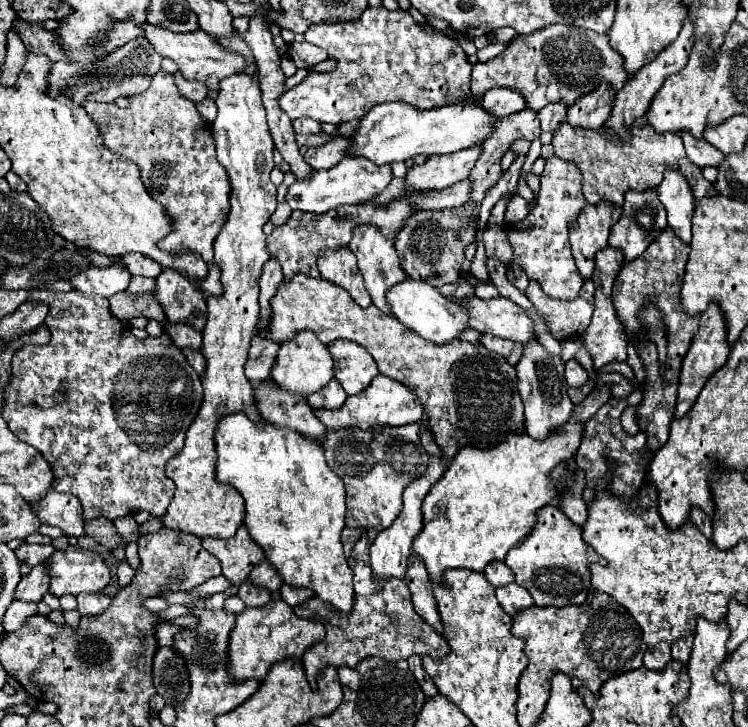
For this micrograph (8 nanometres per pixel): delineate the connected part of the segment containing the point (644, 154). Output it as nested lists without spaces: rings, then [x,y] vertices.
[[[638,118],[632,124],[630,146],[628,142],[616,140],[614,132],[610,132],[608,126],[600,130],[584,130],[584,128],[572,126],[568,120],[560,122],[558,130],[554,132],[552,146],[554,146],[554,154],[560,160],[572,162],[582,172],[582,194],[590,204],[612,202],[622,206],[622,196],[626,190],[630,188],[648,190],[648,188],[660,186],[666,168],[678,170],[680,174],[686,176],[696,200],[716,194],[716,188],[712,186],[712,182],[708,182],[702,176],[702,168],[688,162],[682,138],[672,132],[658,134],[656,130],[652,130],[652,124],[646,118]]]

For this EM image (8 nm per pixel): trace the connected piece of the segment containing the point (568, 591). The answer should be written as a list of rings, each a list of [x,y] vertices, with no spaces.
[[[548,504],[538,510],[538,524],[532,528],[528,538],[518,542],[508,554],[508,568],[516,576],[516,584],[524,586],[534,598],[536,606],[568,606],[584,604],[590,590],[588,564],[604,560],[582,540],[582,530],[562,510]]]

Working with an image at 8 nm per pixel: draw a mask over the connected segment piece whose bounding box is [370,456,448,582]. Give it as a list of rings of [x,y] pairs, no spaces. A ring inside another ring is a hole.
[[[430,456],[426,474],[422,474],[420,478],[416,478],[414,482],[410,482],[408,488],[404,488],[404,494],[402,494],[404,506],[402,506],[400,516],[396,518],[396,522],[392,522],[392,526],[388,526],[386,530],[382,530],[376,536],[376,540],[374,540],[372,548],[370,548],[372,572],[374,572],[374,580],[376,582],[382,582],[382,580],[388,580],[388,578],[404,578],[404,570],[406,570],[406,562],[408,562],[408,556],[410,556],[410,550],[412,550],[412,542],[414,542],[414,538],[424,528],[424,524],[422,524],[422,500],[428,494],[430,486],[436,484],[438,478],[446,472],[446,468],[448,468],[446,462],[442,462],[436,456]]]

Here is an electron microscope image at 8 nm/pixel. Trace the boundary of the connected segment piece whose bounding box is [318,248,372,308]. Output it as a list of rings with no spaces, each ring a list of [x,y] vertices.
[[[338,248],[338,250],[322,250],[318,256],[318,270],[324,280],[330,280],[344,290],[350,292],[352,300],[360,308],[368,308],[372,304],[370,294],[364,288],[362,274],[356,266],[356,258],[352,250]]]

